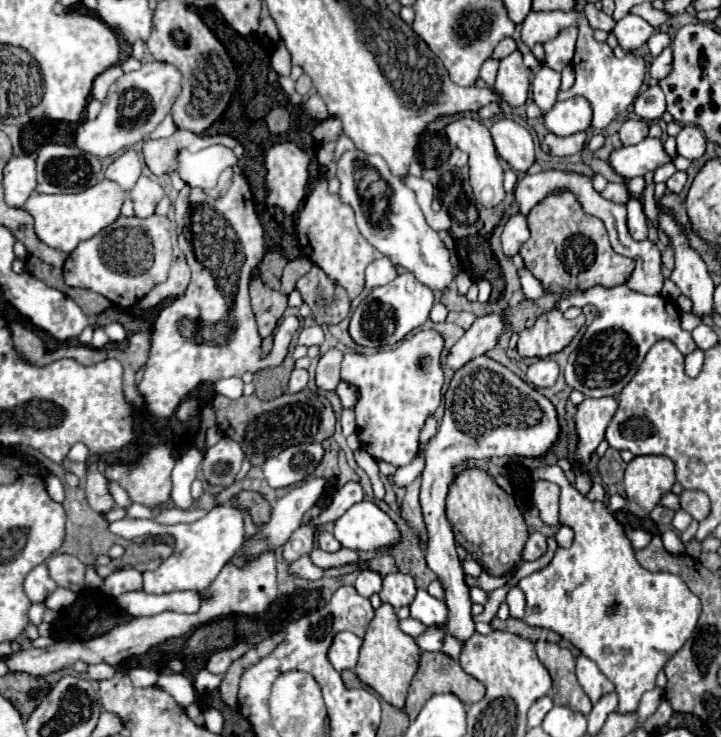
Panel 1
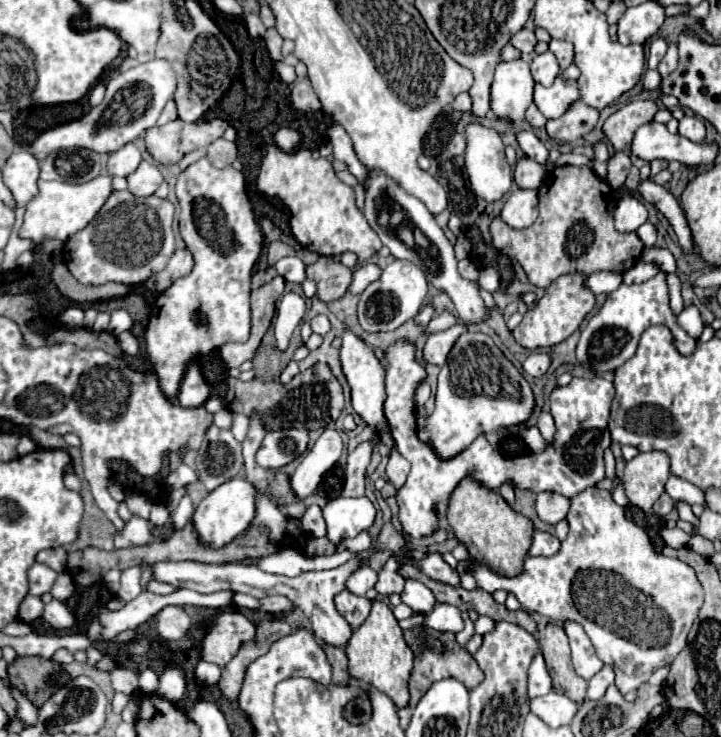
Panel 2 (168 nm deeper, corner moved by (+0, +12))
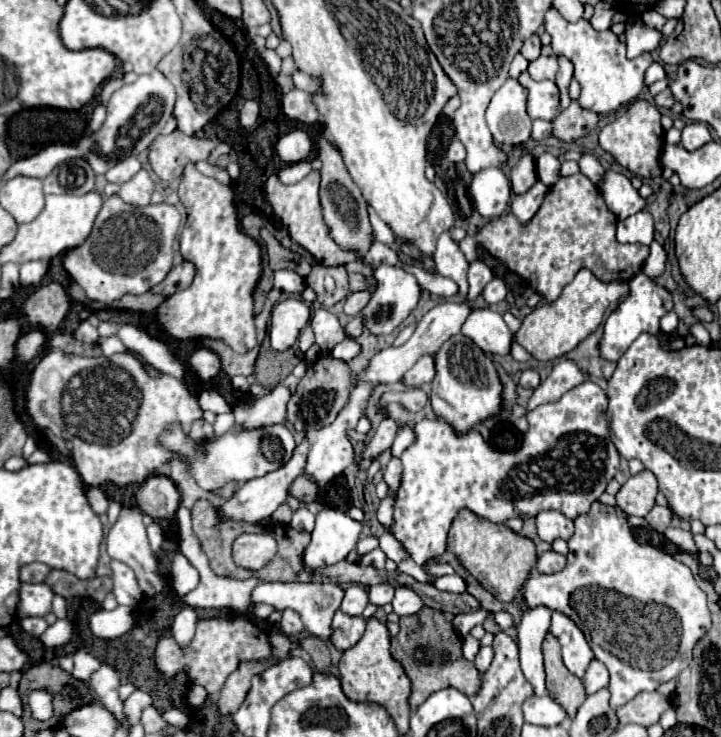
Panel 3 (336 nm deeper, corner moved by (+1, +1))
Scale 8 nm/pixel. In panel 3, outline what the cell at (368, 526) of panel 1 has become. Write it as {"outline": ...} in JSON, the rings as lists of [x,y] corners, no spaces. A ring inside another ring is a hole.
{"outline":[[[322,509],[316,515],[316,527],[312,531],[312,541],[304,551],[304,565],[308,571],[334,565],[356,547],[362,533],[362,521],[348,517],[338,509]]]}

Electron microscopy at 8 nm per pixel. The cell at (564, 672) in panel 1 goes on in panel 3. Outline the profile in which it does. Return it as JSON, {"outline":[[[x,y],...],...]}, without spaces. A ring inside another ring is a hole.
{"outline":[[[546,635],[544,645],[542,645],[542,653],[544,653],[544,669],[546,669],[546,685],[548,691],[554,695],[554,699],[566,709],[568,717],[572,719],[578,711],[578,707],[584,703],[586,699],[586,691],[580,679],[576,679],[562,663],[562,655],[560,655],[560,643],[554,635]]]}

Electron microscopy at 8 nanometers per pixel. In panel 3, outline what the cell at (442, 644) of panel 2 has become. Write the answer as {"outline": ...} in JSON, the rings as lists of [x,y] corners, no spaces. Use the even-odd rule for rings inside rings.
{"outline":[[[424,607],[420,615],[400,617],[400,633],[392,637],[392,655],[402,663],[406,675],[412,681],[410,709],[416,711],[434,691],[454,687],[468,697],[474,697],[480,689],[480,673],[472,661],[462,657],[462,637],[452,627],[452,615]]]}

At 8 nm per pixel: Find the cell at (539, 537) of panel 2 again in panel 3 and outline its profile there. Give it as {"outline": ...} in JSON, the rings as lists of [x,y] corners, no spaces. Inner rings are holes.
{"outline":[[[546,551],[538,557],[536,561],[536,569],[540,573],[552,573],[552,571],[560,571],[560,567],[564,567],[566,563],[566,557],[556,553],[556,551]]]}

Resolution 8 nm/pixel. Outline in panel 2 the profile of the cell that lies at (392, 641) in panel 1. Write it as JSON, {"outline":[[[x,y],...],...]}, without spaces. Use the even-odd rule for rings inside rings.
{"outline":[[[375,600],[369,618],[353,632],[349,644],[345,646],[349,658],[349,674],[351,678],[375,686],[379,692],[385,692],[397,708],[405,708],[409,702],[409,674],[413,668],[413,652],[403,640],[403,630],[399,628],[391,608],[385,602]]]}

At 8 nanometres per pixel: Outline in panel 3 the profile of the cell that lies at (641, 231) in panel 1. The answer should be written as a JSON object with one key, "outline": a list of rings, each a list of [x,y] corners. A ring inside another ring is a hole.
{"outline":[[[644,209],[636,215],[630,215],[628,219],[618,223],[616,239],[620,243],[642,243],[650,245],[654,241],[654,221],[652,215]]]}

